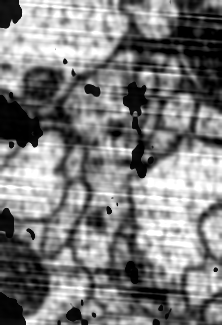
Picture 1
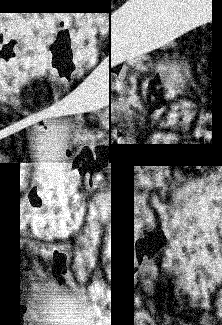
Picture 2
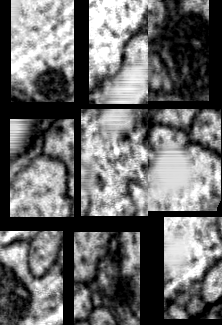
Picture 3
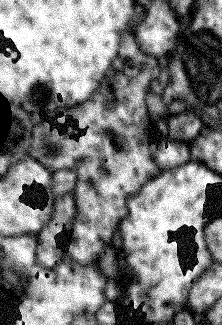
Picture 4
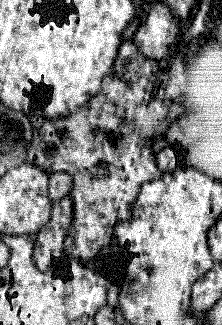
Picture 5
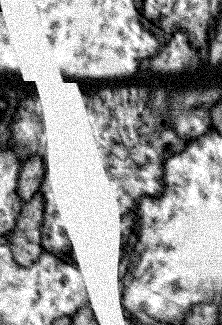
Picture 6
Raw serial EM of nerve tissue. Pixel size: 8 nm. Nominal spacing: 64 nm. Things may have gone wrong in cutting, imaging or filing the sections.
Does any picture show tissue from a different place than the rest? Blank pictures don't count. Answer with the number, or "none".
none

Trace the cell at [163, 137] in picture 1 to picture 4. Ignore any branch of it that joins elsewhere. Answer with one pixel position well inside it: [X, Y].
[171, 155]

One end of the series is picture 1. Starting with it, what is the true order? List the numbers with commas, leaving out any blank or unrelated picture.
1, 2, 3, 4, 5, 6

